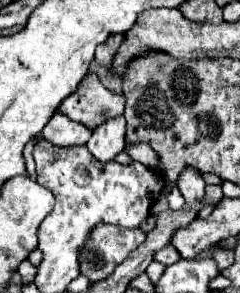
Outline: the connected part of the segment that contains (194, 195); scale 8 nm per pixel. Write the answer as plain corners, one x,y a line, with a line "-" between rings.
196,168
182,170
182,174
178,176
178,188
180,188
186,204
198,204
198,202
202,202
204,180
200,178
200,174
198,174

